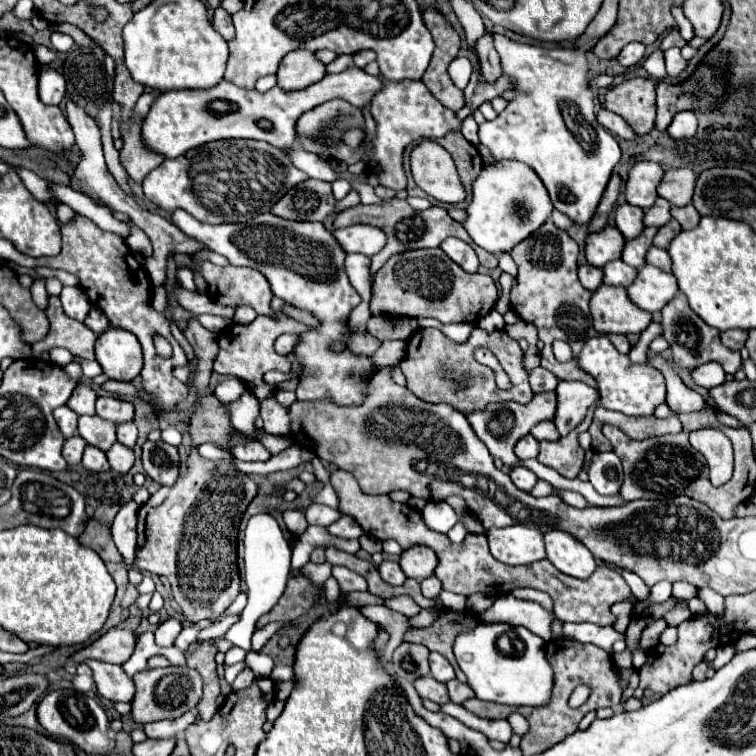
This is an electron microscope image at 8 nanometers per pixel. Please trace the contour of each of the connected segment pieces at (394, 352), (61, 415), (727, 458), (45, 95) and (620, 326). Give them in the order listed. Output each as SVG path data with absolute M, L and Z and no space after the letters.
M384 342L378 352L372 356L372 360L378 366L388 366L388 364L400 364L400 360L406 356L406 344L404 342Z
M60 406L54 410L54 418L64 434L64 438L72 438L76 434L76 422L78 422L78 414L72 412L68 406Z
M696 430L690 433L689 441L706 458L712 486L722 486L732 478L734 452L732 442L720 430Z
M46 70L40 74L38 80L38 96L44 104L60 104L66 92L64 76L56 70Z
M606 284L592 294L590 312L598 334L640 334L652 322L652 314L636 308L624 288Z

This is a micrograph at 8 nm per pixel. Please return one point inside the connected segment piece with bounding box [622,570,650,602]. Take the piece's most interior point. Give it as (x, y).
(639, 589)

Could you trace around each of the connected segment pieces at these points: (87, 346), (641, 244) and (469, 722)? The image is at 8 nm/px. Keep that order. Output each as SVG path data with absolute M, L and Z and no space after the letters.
M56 296L48 298L46 316L50 320L50 332L44 340L32 346L32 356L40 358L40 354L48 352L54 346L60 346L60 348L70 350L76 356L94 360L94 344L98 336L90 328L86 328L86 324L66 316L66 312L62 310L60 298Z
M644 228L642 236L638 240L628 240L624 246L622 260L632 268L642 268L646 264L646 252L652 246L652 238L658 228Z
M454 702L444 704L442 712L450 714L450 716L454 716L458 720L462 720L468 728L474 728L474 730L482 732L490 740L500 740L500 742L506 744L510 740L510 736L512 736L512 728L510 728L510 724L506 720L484 720L484 718L480 718L480 716L468 712L468 710L464 710L462 706L458 706Z

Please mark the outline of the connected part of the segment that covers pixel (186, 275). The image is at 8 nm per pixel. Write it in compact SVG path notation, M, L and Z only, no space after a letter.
M188 266L178 268L178 270L176 270L176 278L178 278L178 282L182 284L182 288L186 288L186 290L190 290L190 292L196 292L196 284L194 284L194 278L192 278L192 272L190 272Z

